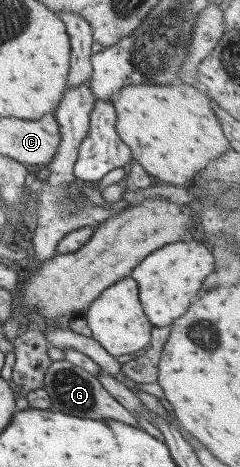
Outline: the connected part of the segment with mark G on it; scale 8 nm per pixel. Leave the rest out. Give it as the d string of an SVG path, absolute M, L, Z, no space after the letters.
M68 360L53 361L48 366L43 379L43 389L50 396L50 409L53 412L68 414L69 416L88 419L114 419L138 429L136 418L124 409L90 373L76 367Z

